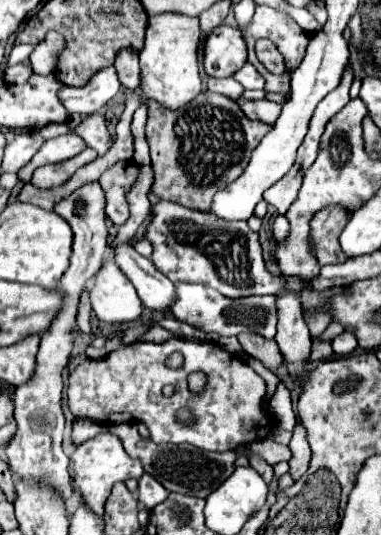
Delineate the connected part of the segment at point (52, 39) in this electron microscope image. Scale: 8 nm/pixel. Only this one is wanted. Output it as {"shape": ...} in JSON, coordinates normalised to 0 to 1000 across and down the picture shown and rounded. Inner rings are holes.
{"shape":[[[144,58],[123,62],[118,77],[92,84],[92,95],[81,99],[87,133],[102,140],[139,136],[139,129],[150,121],[150,103],[165,95],[165,88],[171,88],[171,77],[155,62],[144,62]]]}

